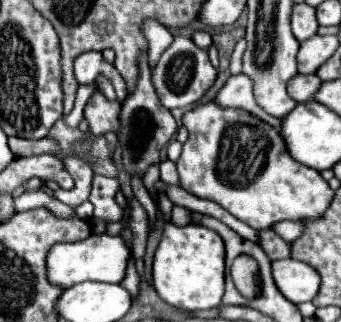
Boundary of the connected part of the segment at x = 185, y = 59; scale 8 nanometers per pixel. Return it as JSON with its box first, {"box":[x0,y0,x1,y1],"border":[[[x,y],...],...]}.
{"box":[151,34,217,110],"border":[[[175,34],[171,46],[159,56],[157,64],[151,66],[151,82],[155,86],[155,92],[161,104],[169,110],[195,104],[213,86],[215,78],[217,70],[209,62],[207,48],[199,48],[189,36],[183,34]]]}

